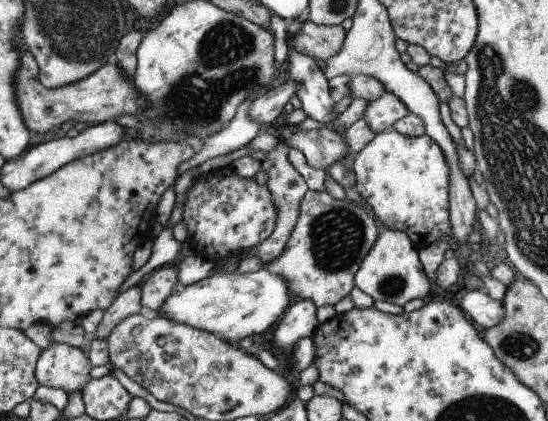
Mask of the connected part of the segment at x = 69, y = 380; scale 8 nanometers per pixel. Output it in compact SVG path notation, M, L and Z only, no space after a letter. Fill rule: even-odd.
M51 344L42 350L34 374L39 385L54 390L64 390L67 396L72 392L81 392L82 388L92 380L92 367L88 353L82 347L66 344Z

